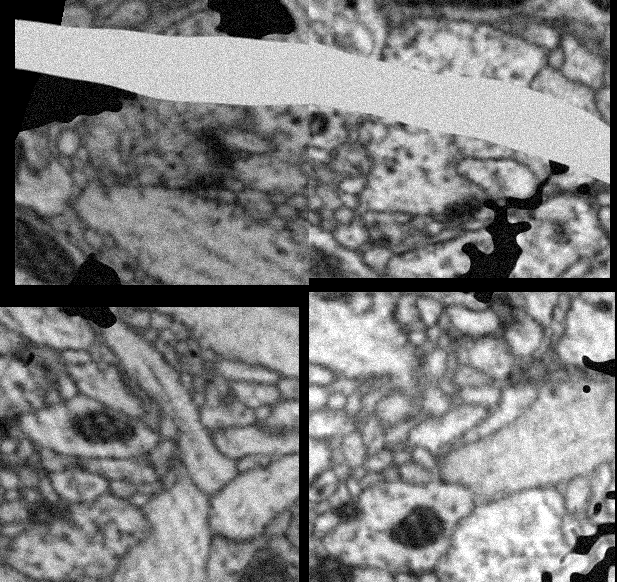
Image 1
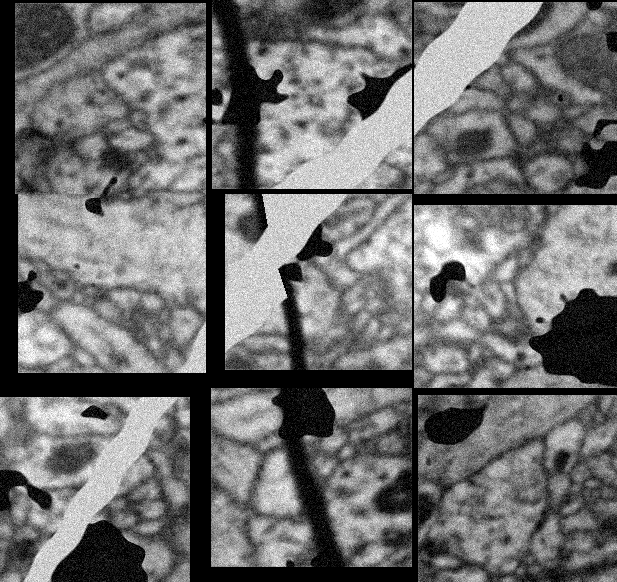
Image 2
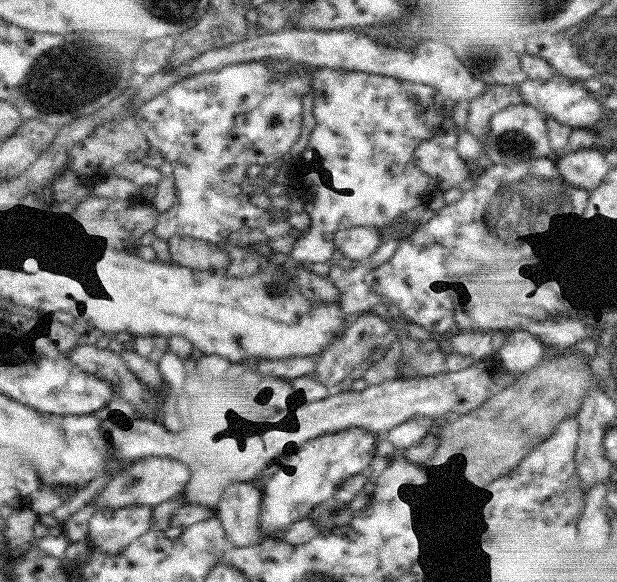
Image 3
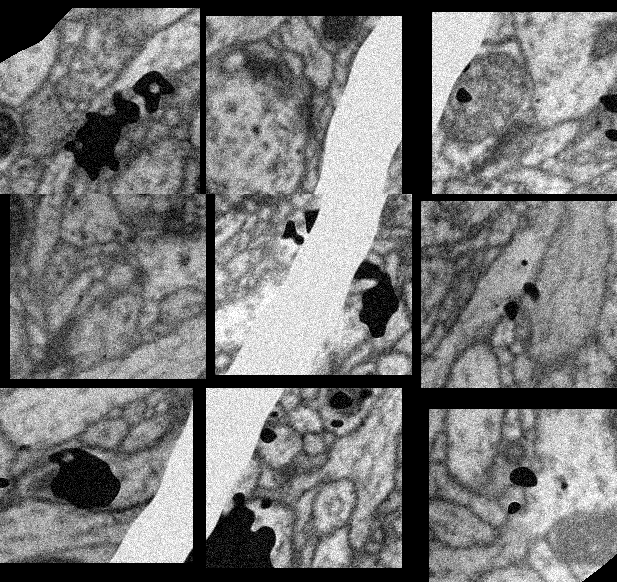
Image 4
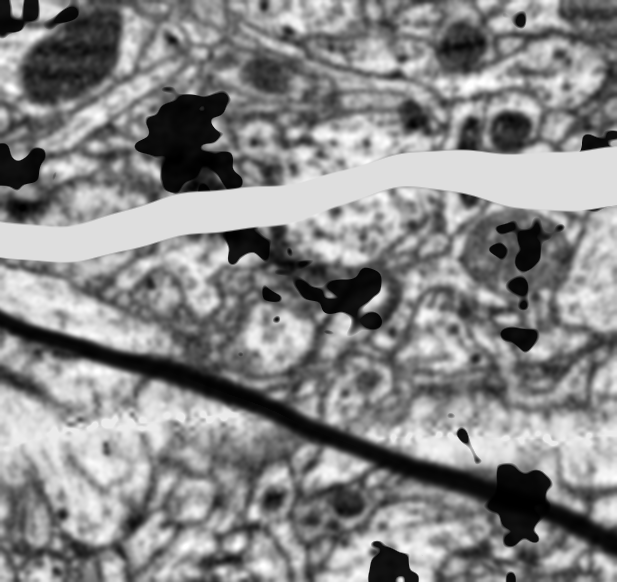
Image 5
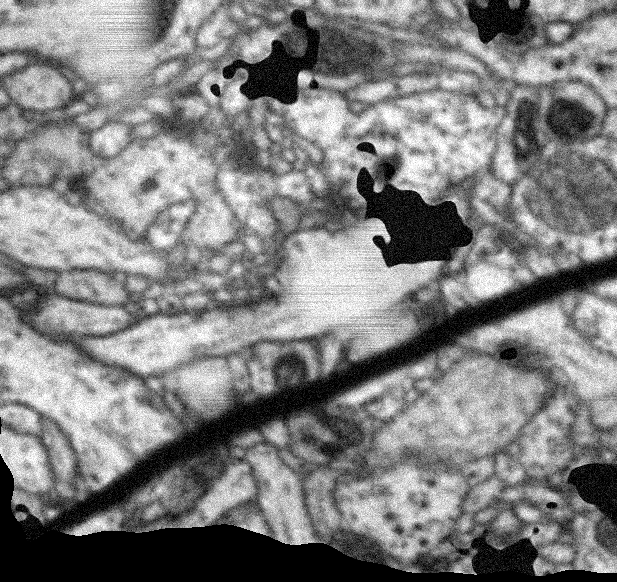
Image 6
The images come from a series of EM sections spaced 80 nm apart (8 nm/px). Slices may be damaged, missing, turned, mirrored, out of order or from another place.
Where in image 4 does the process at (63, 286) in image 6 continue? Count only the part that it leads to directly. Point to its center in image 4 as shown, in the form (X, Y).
(111, 433)

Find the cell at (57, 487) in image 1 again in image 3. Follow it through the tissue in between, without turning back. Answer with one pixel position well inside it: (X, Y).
(111, 530)

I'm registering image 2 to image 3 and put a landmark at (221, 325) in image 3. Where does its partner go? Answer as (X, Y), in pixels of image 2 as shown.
(195, 269)

